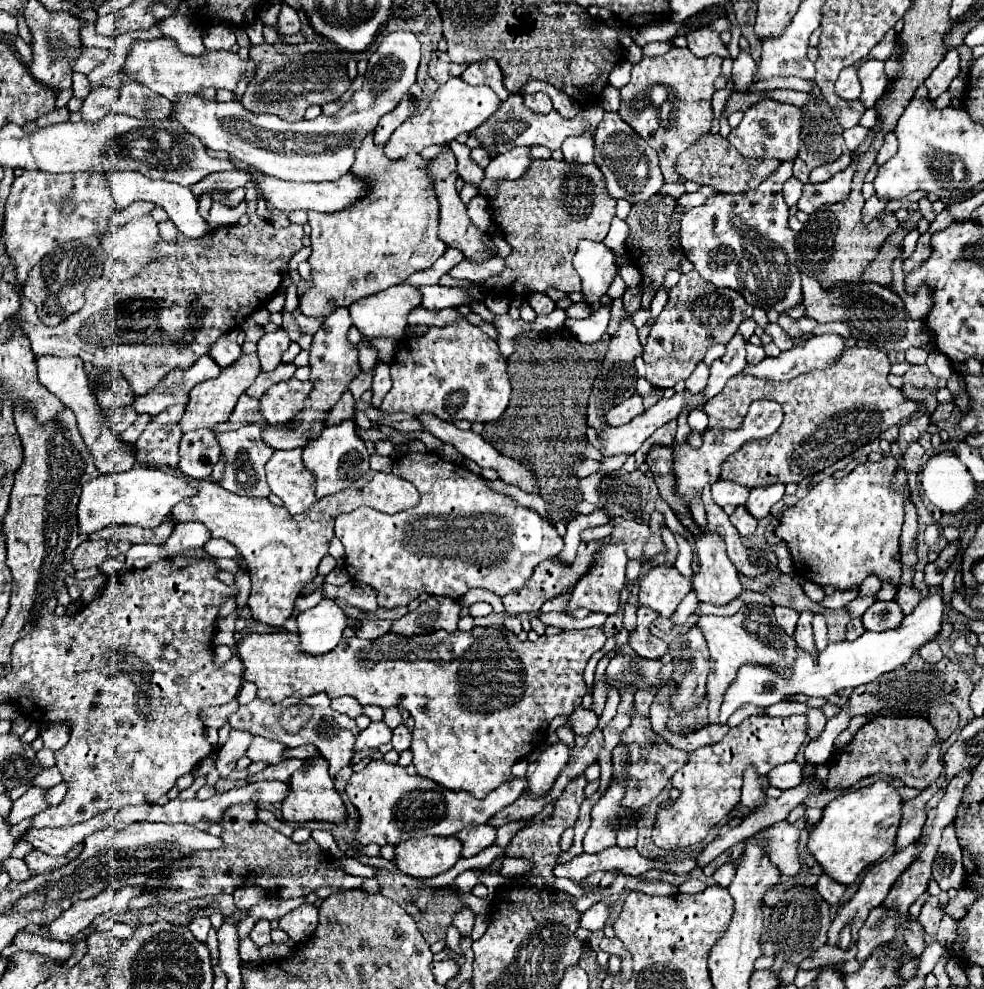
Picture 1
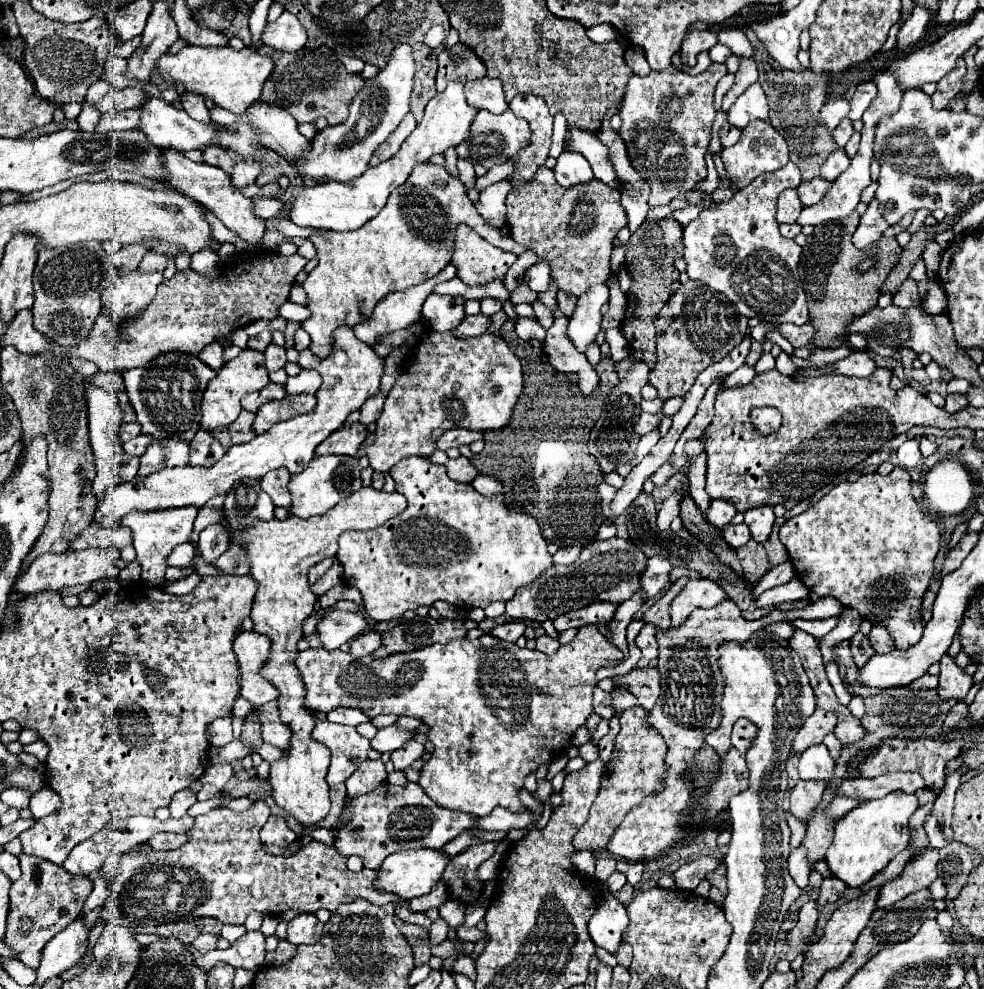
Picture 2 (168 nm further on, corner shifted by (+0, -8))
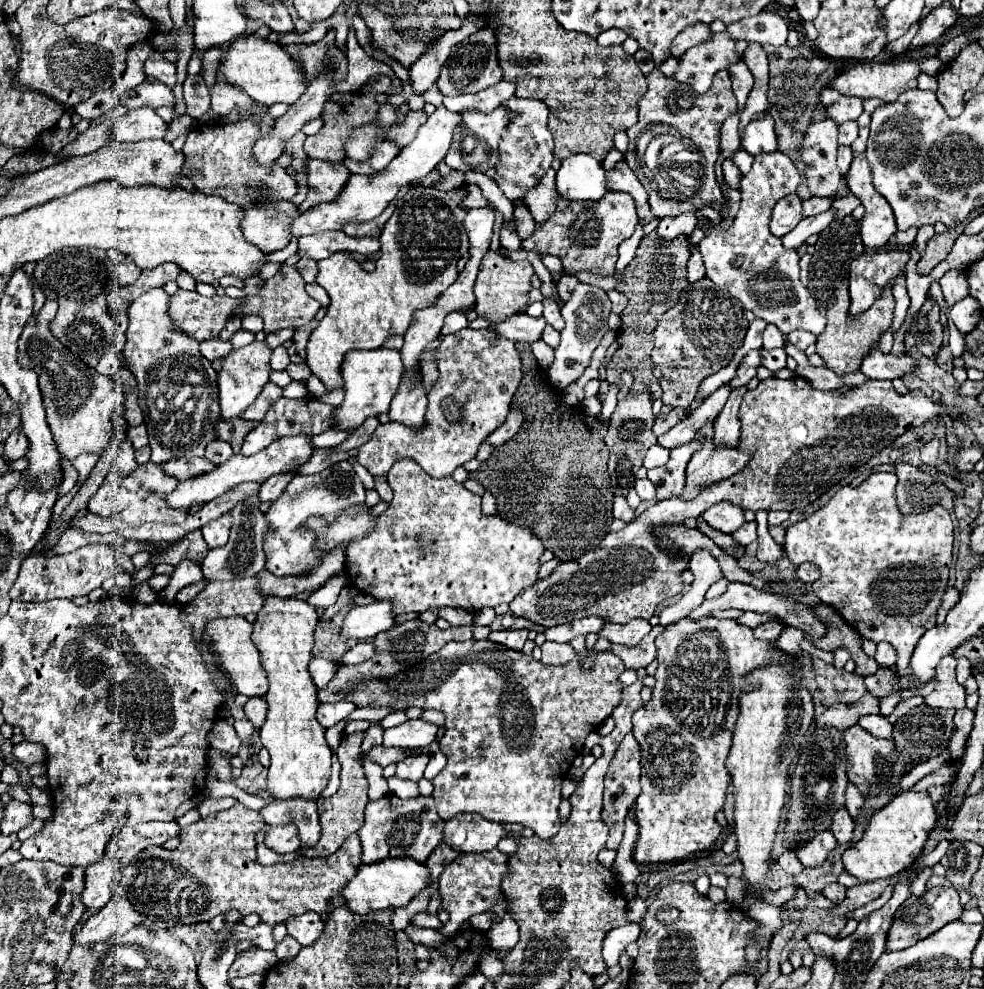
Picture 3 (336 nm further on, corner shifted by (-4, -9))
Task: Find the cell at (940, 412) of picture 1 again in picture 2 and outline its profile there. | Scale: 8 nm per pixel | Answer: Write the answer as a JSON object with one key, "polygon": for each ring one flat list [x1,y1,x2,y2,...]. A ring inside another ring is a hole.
{"polygon":[[949,394,945,400,947,400,947,404,945,404,947,412,957,412,967,406,967,398,963,394]]}

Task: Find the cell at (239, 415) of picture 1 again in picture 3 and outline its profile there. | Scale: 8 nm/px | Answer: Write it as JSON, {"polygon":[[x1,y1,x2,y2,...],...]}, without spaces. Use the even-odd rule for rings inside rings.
{"polygon":[[231,419,229,423,225,421,217,421,217,437,227,441,235,453,241,453,241,445,243,445,243,439,247,437,247,433,251,429,257,427,257,421,247,421,247,419]]}

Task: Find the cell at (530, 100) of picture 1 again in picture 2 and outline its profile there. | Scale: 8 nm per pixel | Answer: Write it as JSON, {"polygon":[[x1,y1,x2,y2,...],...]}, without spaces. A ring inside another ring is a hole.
{"polygon":[[533,94,515,96,509,102,509,108,519,118,525,118,531,128,529,146,521,148,521,152,517,152,515,156,509,158,515,164,515,174,509,176,509,182,511,182,511,190,517,190,517,186,523,186,525,182,529,182,529,178,533,178,535,170,539,170,549,156,553,134,553,116,549,114,547,104]]}

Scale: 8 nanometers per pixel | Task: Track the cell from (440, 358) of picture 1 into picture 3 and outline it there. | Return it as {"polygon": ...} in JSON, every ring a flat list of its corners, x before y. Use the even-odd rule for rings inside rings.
{"polygon":[[465,327,459,333,453,335,445,335,441,337,441,345,435,351,437,357,437,369,439,369,439,379,435,381,435,385,429,391,429,405,427,405,427,413,425,413,425,427,411,429,405,427,403,423,385,423,379,425,377,431,371,435,371,439,361,445,357,461,371,473,371,475,387,475,387,471,403,457,411,457,415,459,431,477,447,477,451,475,459,465,467,463,469,459,475,457,479,445,483,443,483,439,495,431,497,427,503,425,505,417,509,415,509,405,511,399,523,379,521,373,521,359,519,353,515,349,513,341,501,339,497,333,493,333,491,329,471,329]]}

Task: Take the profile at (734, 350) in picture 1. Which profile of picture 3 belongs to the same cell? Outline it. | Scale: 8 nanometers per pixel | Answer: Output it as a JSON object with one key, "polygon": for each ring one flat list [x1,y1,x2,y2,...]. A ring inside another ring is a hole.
{"polygon":[[693,439,685,445,679,445,675,449,671,449,671,457,663,467,655,467,647,473,649,481,655,485,657,489,657,499,671,499,671,497,679,497,685,485,685,469,689,459,693,457,695,451,701,449,701,441]]}

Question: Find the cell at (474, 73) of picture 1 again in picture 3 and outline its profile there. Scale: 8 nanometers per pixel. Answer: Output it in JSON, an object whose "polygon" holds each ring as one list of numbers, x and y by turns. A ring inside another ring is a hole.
{"polygon":[[499,81,497,85,491,85,479,93,467,93,467,95,457,95,457,97,443,97,443,105,449,111,479,111,479,113,491,113,503,101,511,99,515,95,515,83,509,81]]}

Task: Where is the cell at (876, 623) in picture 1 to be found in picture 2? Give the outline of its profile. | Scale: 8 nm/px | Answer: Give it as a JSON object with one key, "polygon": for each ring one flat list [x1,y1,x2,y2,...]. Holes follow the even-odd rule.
{"polygon":[[873,626,871,634,869,634,869,640,871,640,871,646,877,654,887,654,895,648,893,638,889,636,889,632,883,626]]}

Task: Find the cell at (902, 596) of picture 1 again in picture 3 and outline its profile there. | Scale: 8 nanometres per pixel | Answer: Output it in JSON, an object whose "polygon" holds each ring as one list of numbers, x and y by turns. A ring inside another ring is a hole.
{"polygon":[[955,587,945,589,943,601,941,601,941,607,939,607,939,613,937,613,937,625,941,625,945,621,945,615,949,613,949,607,953,607,953,603,957,603,957,595,959,595,959,591]]}

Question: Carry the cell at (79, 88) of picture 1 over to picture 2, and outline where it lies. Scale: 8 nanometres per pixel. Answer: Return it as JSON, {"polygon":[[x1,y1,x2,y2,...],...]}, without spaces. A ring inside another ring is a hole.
{"polygon":[[83,102,83,110,81,110,79,118,77,118,77,124,79,124,81,130,91,130,91,132,93,132,93,128,95,128,97,122,99,122,99,116,101,116,101,114,99,114,99,110,95,110,95,106]]}

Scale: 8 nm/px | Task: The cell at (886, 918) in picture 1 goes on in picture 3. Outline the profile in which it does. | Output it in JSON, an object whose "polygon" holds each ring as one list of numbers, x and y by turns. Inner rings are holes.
{"polygon":[[933,887,933,889,925,891,921,897,911,895,895,913,893,925,889,927,889,933,887,933,885,951,899,951,899,949,907,949,911,945,915,945,919,939,925,939,927,935,935,933,945,923,957,921,961,911,963,911,963,907,961,907,959,895,953,887]]}

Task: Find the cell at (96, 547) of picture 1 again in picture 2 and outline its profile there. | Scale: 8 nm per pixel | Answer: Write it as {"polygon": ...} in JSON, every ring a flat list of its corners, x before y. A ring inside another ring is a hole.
{"polygon":[[69,548,69,552,65,552,65,554,41,554,39,558,35,558,29,564,29,568,25,572,19,574,17,582,13,584,13,592,21,594,21,596,29,596,29,594,37,594,43,590,61,592,63,588,77,586,77,584,89,586,91,582,95,582,107,574,107,570,113,566,113,560,115,560,115,552,103,550,103,548,85,548,85,550]]}

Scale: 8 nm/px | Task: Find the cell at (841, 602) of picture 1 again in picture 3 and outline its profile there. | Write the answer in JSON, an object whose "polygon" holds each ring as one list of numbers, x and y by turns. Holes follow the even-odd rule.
{"polygon":[[703,617,703,621,687,621,687,619,681,619,673,625,667,625,665,631,655,639,655,645,657,645,657,661,659,661,659,667,657,667,657,673,655,673,655,687,653,687,653,697,651,701,639,709,635,715,633,715,633,733,637,735,637,741,641,743,641,763,643,763,643,769,641,769,641,795,637,797,635,801,635,823,639,825,639,839,635,843,635,851,633,851,633,859,637,863,671,863,671,861,681,861,681,859,689,859,693,853,699,853,699,851,705,851,709,849,719,833,721,833,721,825,715,821,715,813,719,809,723,809,723,801,725,801,725,793,727,793,727,785,729,785,729,771,725,769,725,759,727,759,727,753,729,753,729,743,731,743,731,735,733,735,733,725,737,721,737,703,739,703,739,693,741,689,745,687,743,683,743,677,753,671,755,667,761,667,761,665,767,665,771,661,779,661,781,655,771,655,769,649,771,649,771,643,765,643,765,641,759,641,753,637,753,629,749,629,747,625,741,625,737,623,735,619,717,619,717,617]]}

